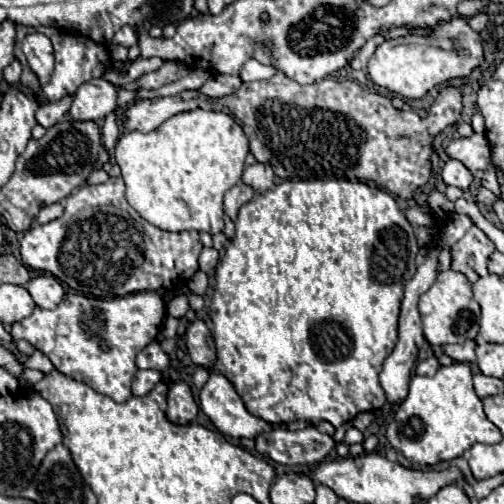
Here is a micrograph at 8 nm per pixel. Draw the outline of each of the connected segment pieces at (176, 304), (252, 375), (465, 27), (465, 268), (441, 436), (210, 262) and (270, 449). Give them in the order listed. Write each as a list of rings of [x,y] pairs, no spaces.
[[[187,294],[175,296],[175,298],[171,300],[171,304],[169,304],[169,316],[183,318],[187,310],[189,310],[189,296],[187,296]]]
[[[285,180],[285,182],[281,182],[279,186],[275,186],[273,190],[267,190],[267,192],[263,192],[263,194],[253,196],[253,200],[247,202],[247,204],[239,210],[239,218],[237,218],[235,228],[237,228],[237,238],[233,238],[233,240],[229,242],[229,248],[225,250],[225,256],[223,256],[223,258],[219,260],[219,264],[217,264],[217,276],[215,276],[215,294],[213,294],[213,304],[211,304],[211,308],[213,308],[213,312],[215,312],[215,316],[213,316],[213,340],[215,340],[215,348],[217,348],[217,360],[215,360],[215,364],[213,364],[213,372],[215,372],[215,374],[223,374],[223,376],[235,386],[235,390],[237,390],[237,394],[241,396],[245,408],[247,408],[253,416],[257,416],[257,418],[261,418],[261,420],[265,420],[265,422],[269,422],[269,424],[287,424],[287,422],[293,422],[293,420],[307,420],[307,422],[311,422],[311,424],[319,424],[321,420],[327,420],[327,422],[331,422],[335,428],[339,428],[341,424],[351,422],[351,420],[353,420],[357,414],[361,414],[361,412],[373,412],[373,410],[381,408],[381,406],[385,404],[385,392],[383,392],[383,388],[381,388],[381,384],[379,384],[379,372],[381,372],[381,366],[383,366],[385,356],[391,352],[391,348],[393,348],[395,342],[397,342],[399,306],[401,306],[401,298],[403,298],[405,284],[407,284],[407,282],[413,278],[413,274],[415,274],[415,268],[417,268],[417,266],[415,266],[415,258],[417,258],[417,252],[419,252],[419,248],[417,248],[417,236],[415,236],[415,232],[413,232],[413,226],[407,222],[405,214],[403,214],[403,212],[399,210],[399,206],[397,206],[397,202],[395,202],[387,192],[379,190],[377,186],[369,186],[369,184],[365,184],[365,182],[349,182],[349,180],[299,180],[299,182],[291,182],[291,180]]]
[[[463,16],[439,24],[429,36],[411,34],[397,40],[385,40],[369,58],[369,76],[377,86],[383,86],[407,100],[423,98],[431,88],[445,84],[451,78],[469,76],[485,62],[483,38]]]
[[[471,226],[467,234],[451,248],[451,268],[463,272],[471,282],[487,276],[487,260],[495,252],[495,244],[477,228]]]
[[[453,362],[451,366],[441,366],[433,378],[411,378],[409,396],[399,404],[391,424],[387,426],[387,440],[407,460],[431,466],[461,456],[475,442],[497,444],[501,432],[483,412],[483,404],[473,390],[469,366]]]
[[[203,248],[203,252],[201,252],[201,256],[199,256],[199,268],[201,270],[205,270],[205,272],[209,272],[209,270],[213,270],[215,268],[215,264],[217,264],[217,260],[219,260],[219,254],[217,254],[217,250],[215,248]]]
[[[307,426],[297,432],[273,428],[255,438],[255,450],[273,462],[287,466],[311,466],[321,462],[335,446],[329,434]]]

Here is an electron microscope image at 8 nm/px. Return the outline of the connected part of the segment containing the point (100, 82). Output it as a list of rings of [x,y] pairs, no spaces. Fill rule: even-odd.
[[[103,78],[89,80],[81,84],[75,92],[75,104],[71,106],[71,116],[75,120],[103,120],[109,112],[115,110],[115,102],[121,86],[111,84]]]

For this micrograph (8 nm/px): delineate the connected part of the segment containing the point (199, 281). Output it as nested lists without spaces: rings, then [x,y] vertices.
[[[201,270],[187,282],[189,294],[197,294],[197,296],[203,296],[205,290],[207,290],[207,286],[209,286],[209,282],[207,282],[207,274],[201,272]]]

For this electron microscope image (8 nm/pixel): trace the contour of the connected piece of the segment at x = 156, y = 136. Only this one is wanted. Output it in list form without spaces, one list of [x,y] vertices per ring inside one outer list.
[[[201,108],[171,116],[149,134],[125,132],[115,146],[115,160],[127,186],[127,202],[149,224],[167,232],[197,230],[209,232],[211,236],[223,230],[223,194],[241,180],[247,154],[247,136],[241,126],[229,114],[207,112]]]

